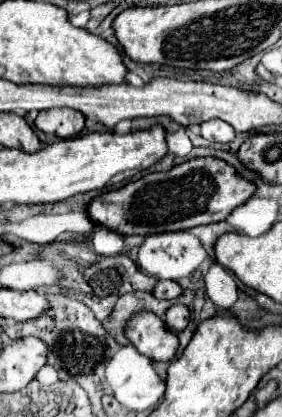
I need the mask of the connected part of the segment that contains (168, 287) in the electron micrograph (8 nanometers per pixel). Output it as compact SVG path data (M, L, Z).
M158 280L152 294L162 300L176 300L182 294L182 288L174 280Z

